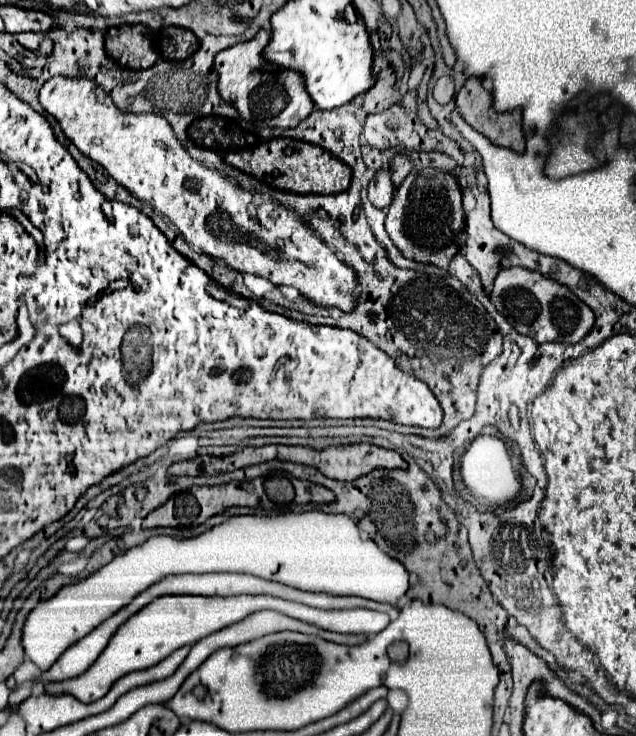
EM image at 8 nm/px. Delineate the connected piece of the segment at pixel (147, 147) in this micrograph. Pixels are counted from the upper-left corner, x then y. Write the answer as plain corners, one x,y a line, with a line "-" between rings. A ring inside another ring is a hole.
54,76
44,82
40,88
38,100
42,108
58,120
62,126
62,132
66,138
88,158
98,162
106,172
122,184
128,192
132,192
138,200
152,204
162,216
166,216
184,236
184,240
208,254
210,258
222,260
226,266
230,266
236,272
248,272
260,278
268,278
276,286
292,286
296,288
302,296
312,300
314,304
320,306
330,306
338,308
342,312
352,312
356,304
356,286
358,278
354,268
344,264
342,260
336,258
336,254
320,240
314,230
302,222
302,220
292,220
286,208
278,202
270,202
262,198
258,192
250,192
234,182
230,182
228,176
222,176
218,170
212,170
204,166
202,162
194,160
188,150
178,142
176,134
172,132
170,124
166,122
164,116
158,114
132,114
132,112
122,112
118,110
110,96
96,86
88,78
66,78
66,76

